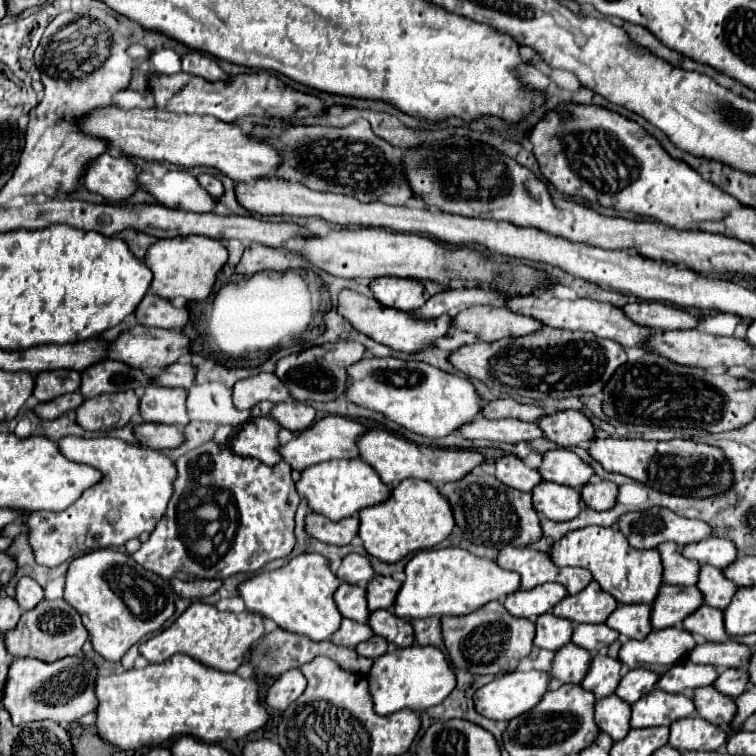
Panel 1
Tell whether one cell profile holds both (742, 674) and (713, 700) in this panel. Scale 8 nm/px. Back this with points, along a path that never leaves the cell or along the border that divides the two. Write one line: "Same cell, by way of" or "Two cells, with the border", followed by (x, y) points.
Two cells, with the border (713, 686), (718, 691), (720, 691), (720, 693), (724, 693), (724, 695), (727, 695), (728, 697), (733, 697), (735, 700)

